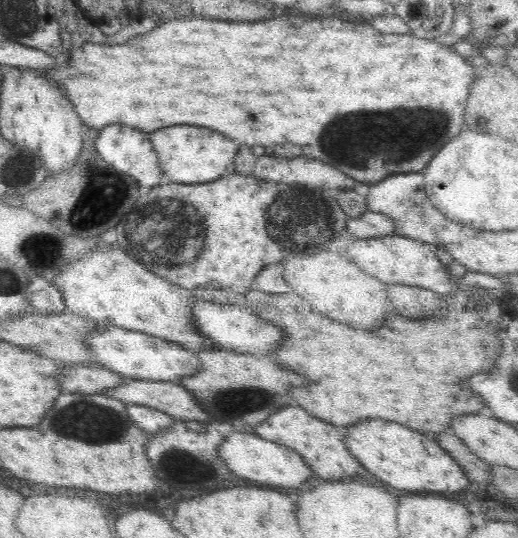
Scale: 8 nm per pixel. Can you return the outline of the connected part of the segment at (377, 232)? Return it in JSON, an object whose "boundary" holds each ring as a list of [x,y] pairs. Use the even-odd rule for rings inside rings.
{"boundary":[[[366,211],[360,217],[350,217],[344,223],[346,232],[356,236],[357,239],[370,239],[394,235],[394,222],[392,218],[372,211]]]}

